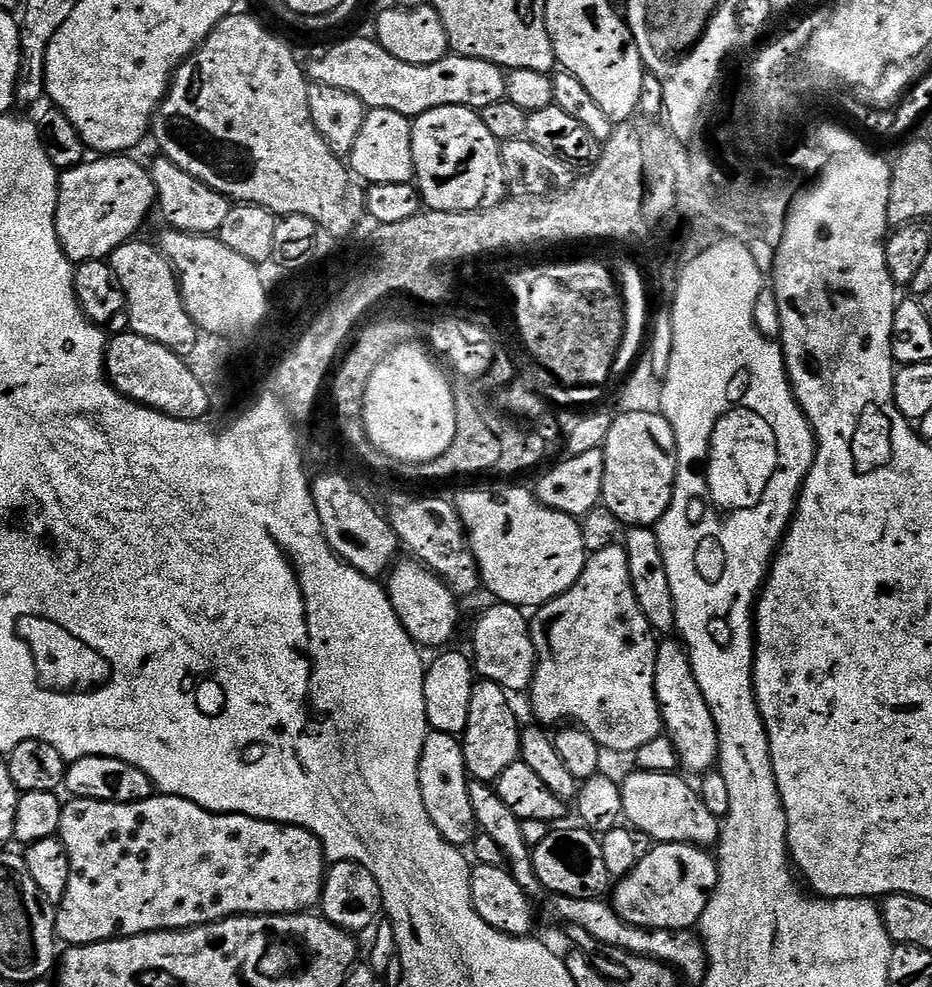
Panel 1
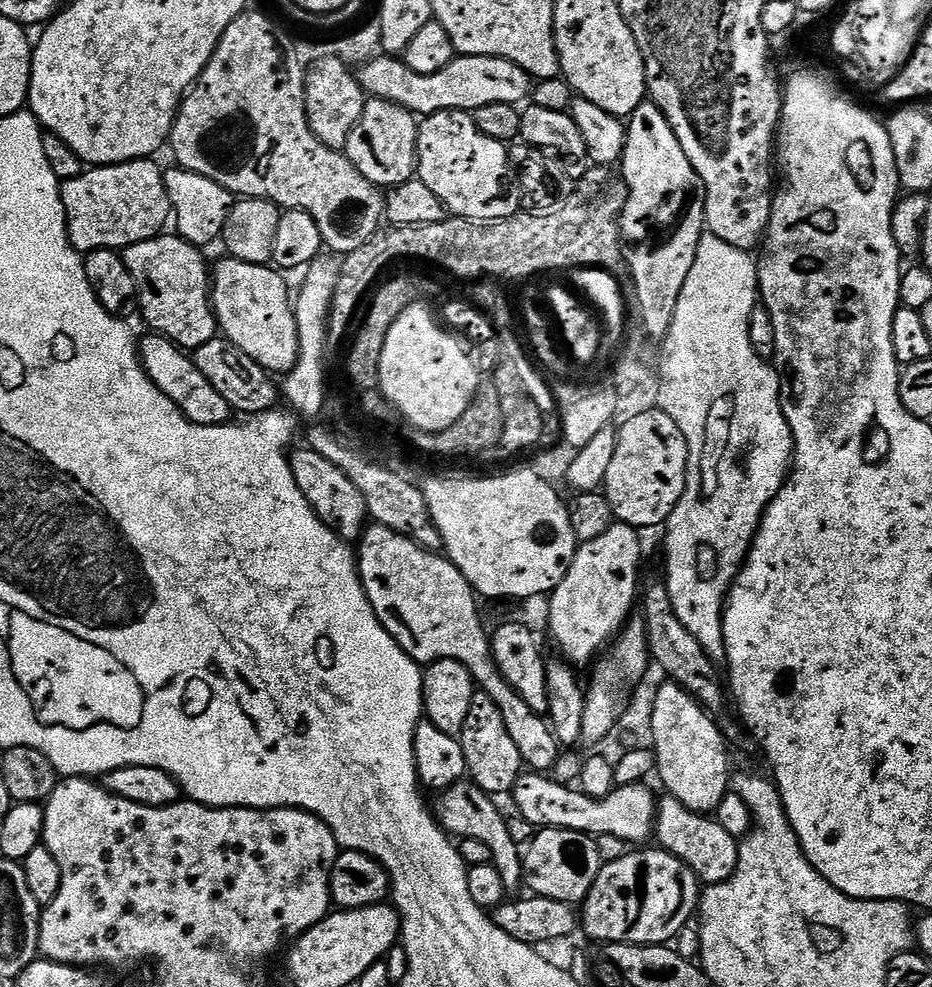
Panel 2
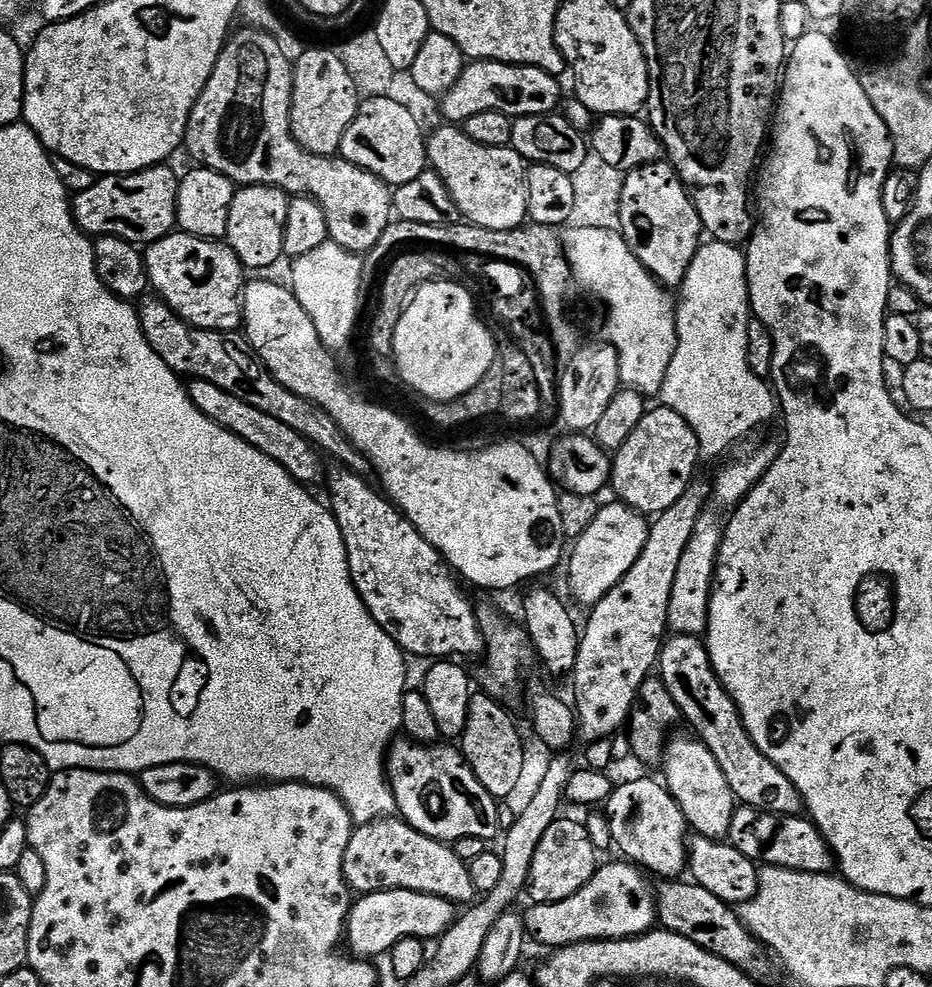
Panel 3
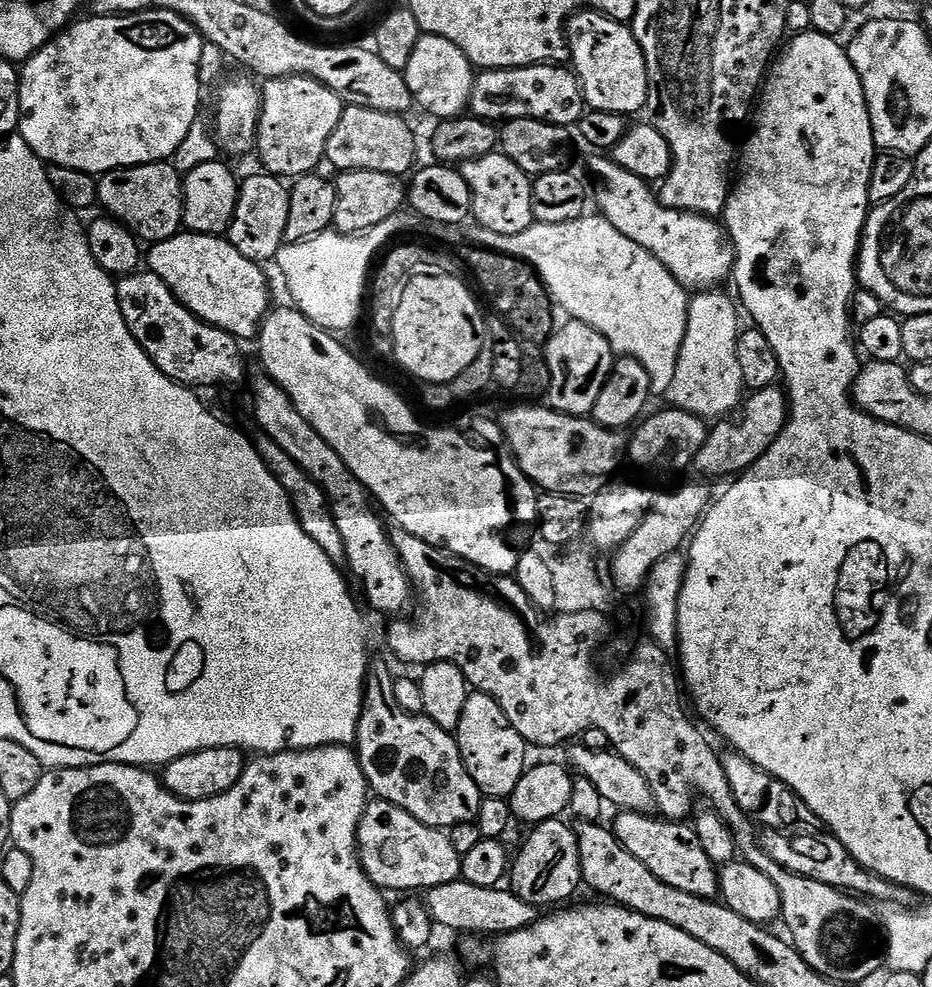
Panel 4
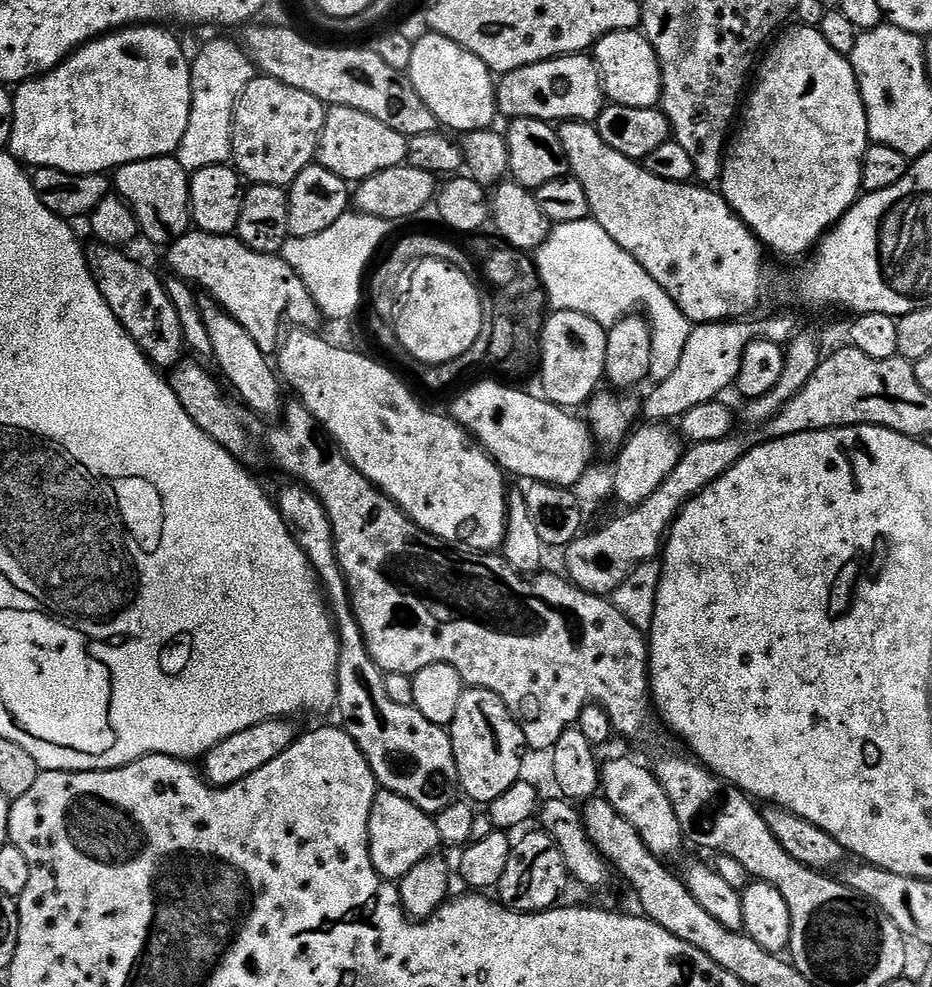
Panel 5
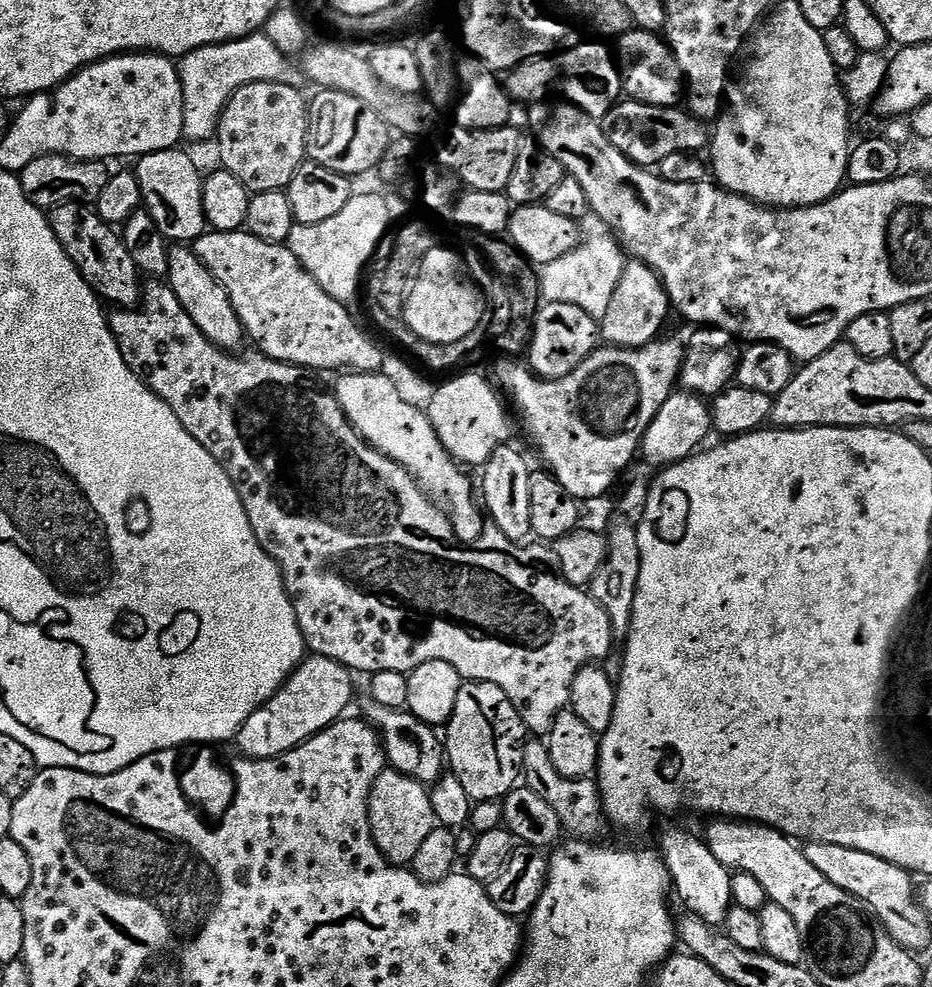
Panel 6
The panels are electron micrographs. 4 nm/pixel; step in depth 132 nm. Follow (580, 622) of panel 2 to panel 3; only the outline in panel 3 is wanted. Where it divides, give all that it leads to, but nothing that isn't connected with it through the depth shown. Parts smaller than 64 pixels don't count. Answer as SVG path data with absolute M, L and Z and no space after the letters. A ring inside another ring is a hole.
M623 502L605 503L600 509L598 518L590 522L586 534L582 534L571 545L567 557L568 584L572 587L572 596L580 604L591 606L597 604L626 574L630 574L630 566L638 562L638 554L642 554L642 546L646 546L649 521L635 508L629 508Z

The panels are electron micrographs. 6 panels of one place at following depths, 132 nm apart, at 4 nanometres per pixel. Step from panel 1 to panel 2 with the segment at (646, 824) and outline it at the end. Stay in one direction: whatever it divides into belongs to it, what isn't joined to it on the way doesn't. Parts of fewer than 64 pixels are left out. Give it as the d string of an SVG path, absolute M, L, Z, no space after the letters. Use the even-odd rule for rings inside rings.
M665 795L656 805L654 836L659 847L686 862L686 866L690 866L690 870L694 870L694 874L705 885L726 882L738 866L740 845L737 837L726 834L715 818L682 806L682 802L673 796Z

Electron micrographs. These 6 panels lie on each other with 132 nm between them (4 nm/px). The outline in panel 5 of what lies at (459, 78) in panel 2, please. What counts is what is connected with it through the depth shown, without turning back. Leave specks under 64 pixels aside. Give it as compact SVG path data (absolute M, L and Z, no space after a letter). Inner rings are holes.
M577 54L557 56L503 73L496 86L496 106L499 115L508 116L509 121L530 118L549 122L595 122L606 106L606 97L595 59L588 54Z

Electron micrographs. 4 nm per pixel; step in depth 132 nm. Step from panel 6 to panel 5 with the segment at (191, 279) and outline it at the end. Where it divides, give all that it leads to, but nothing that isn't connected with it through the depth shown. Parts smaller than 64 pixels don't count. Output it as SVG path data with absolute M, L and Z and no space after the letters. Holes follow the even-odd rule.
M204 294L199 297L198 313L199 312L200 320L204 323L204 332L208 335L208 344L212 347L212 356L216 359L217 366L220 367L221 373L219 372L219 375L227 381L230 388L230 383L232 383L233 389L231 388L231 391L235 393L257 417L263 418L263 416L276 415L276 417L279 417L282 412L282 404L280 408L280 388L282 389L282 380L278 375L277 369L274 367L273 361L272 364L268 361L271 360L269 353L258 350L258 342L254 342L254 338L250 338L250 334L246 334L246 330L240 323L238 323L226 309L221 308L211 296Z

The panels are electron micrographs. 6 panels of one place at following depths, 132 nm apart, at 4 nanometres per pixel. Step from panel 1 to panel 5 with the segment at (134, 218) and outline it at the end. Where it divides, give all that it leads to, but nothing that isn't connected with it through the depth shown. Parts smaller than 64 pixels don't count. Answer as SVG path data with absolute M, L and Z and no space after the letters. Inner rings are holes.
M175 155L159 156L139 160L133 164L123 164L122 167L115 169L114 188L120 199L127 200L128 205L132 207L141 233L145 237L148 235L156 244L167 245L190 230L189 179L190 173L176 161Z

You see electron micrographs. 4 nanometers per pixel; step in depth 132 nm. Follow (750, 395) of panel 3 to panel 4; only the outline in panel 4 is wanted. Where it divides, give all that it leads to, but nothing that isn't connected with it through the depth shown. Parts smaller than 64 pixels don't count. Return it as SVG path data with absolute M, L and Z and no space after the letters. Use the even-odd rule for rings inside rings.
M704 290L691 297L688 306L688 329L682 344L677 373L666 395L667 403L673 408L680 408L701 418L724 418L740 407L746 396L742 370L738 366L736 343L742 331L740 320L736 317L737 305L720 290Z

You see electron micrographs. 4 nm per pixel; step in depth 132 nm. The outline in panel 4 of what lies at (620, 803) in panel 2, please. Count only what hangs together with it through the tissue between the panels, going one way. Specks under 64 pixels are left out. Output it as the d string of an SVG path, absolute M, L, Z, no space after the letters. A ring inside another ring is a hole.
M621 811L617 816L620 817L614 823L614 831L618 842L622 842L622 846L626 846L626 850L630 850L630 854L634 854L634 858L646 866L646 870L666 882L666 886L686 890L686 894L707 900L716 900L720 896L718 866L706 858L706 850L702 850L702 842L691 823L665 820L643 812Z

